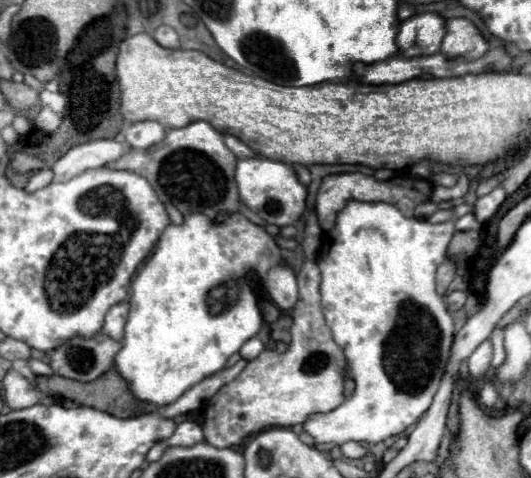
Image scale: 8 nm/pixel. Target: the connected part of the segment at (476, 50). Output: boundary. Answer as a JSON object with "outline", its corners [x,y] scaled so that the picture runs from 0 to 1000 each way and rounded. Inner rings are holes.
{"outline":[[[849,38],[842,42],[842,71],[827,109],[842,121],[898,126],[917,109],[917,84],[906,75],[887,42]]]}

